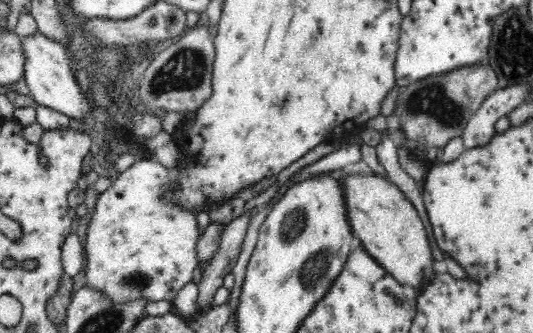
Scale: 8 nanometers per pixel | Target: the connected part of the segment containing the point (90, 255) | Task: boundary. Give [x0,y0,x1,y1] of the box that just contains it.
[84,158,198,303]

